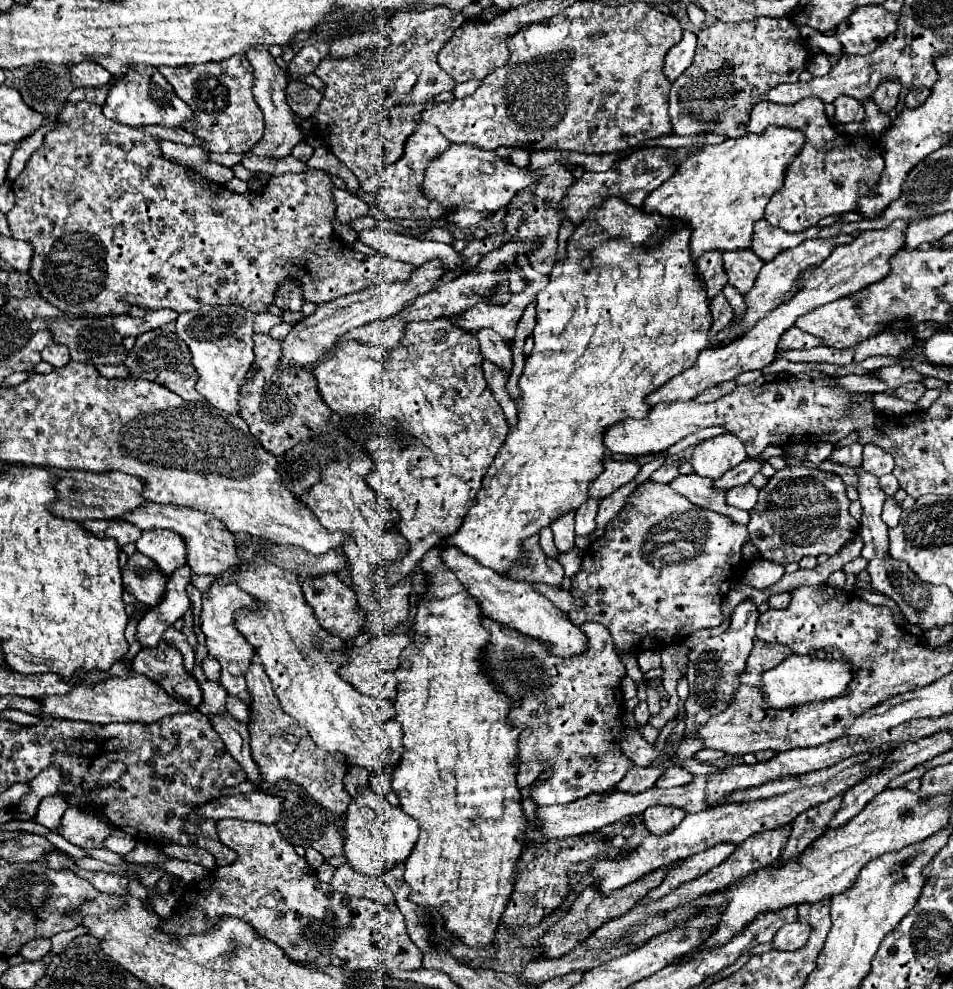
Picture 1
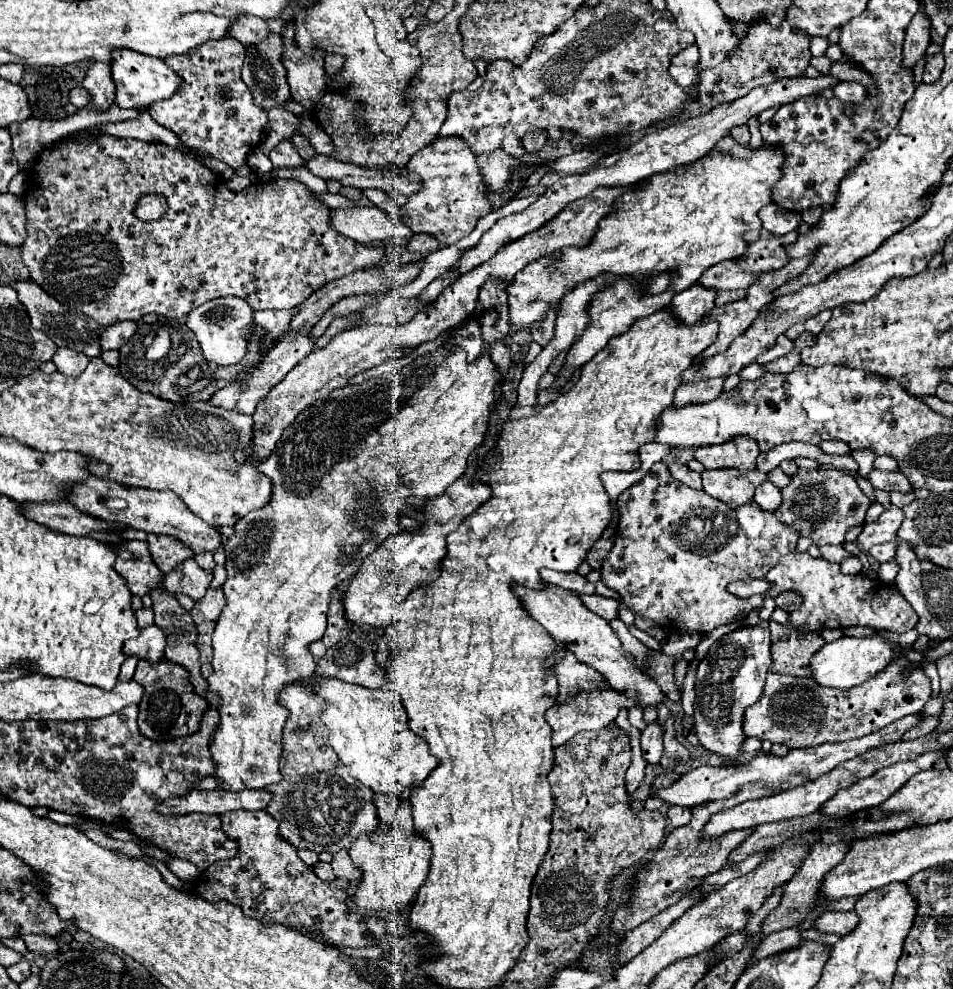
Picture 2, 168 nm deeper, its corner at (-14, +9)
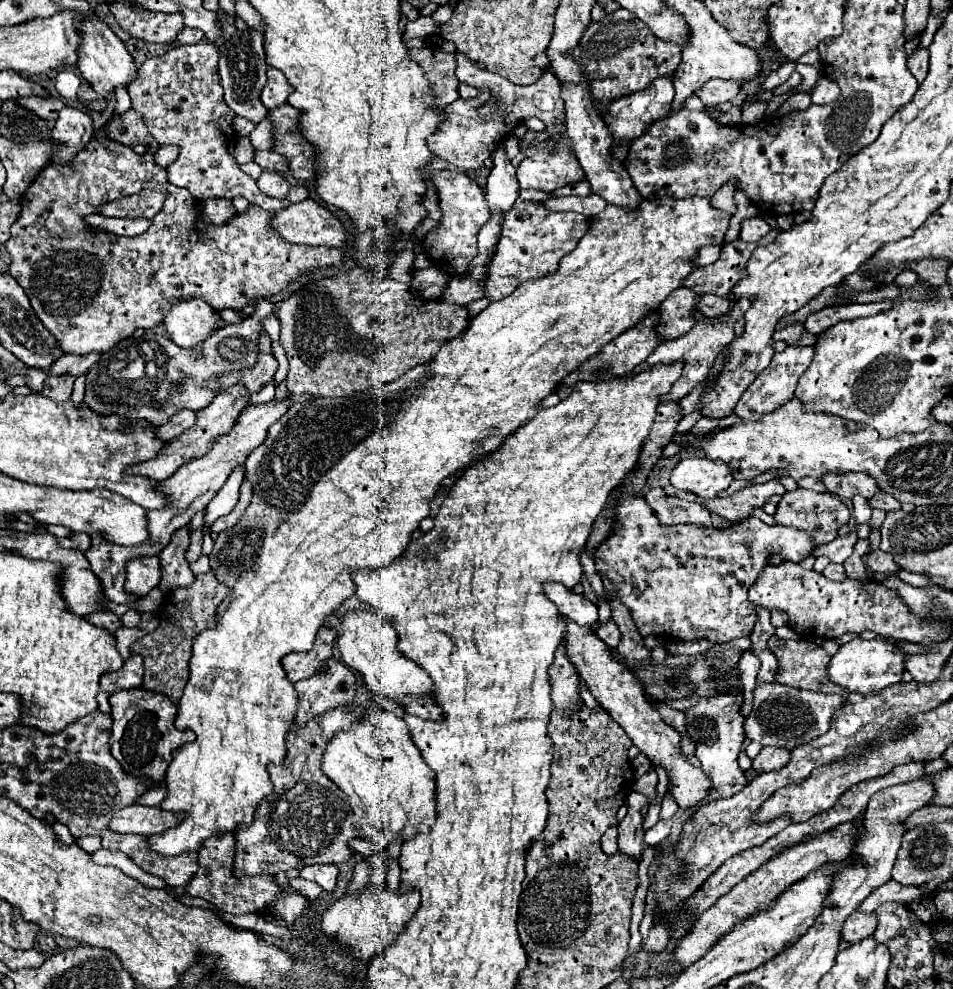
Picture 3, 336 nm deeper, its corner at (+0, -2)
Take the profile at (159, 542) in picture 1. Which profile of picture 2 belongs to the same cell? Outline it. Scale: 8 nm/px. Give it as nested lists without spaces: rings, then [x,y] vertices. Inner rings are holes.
[[[148,535],[146,541],[162,573],[170,573],[178,563],[194,557],[194,551],[190,551],[190,547],[178,543],[178,539],[170,539],[170,535]]]

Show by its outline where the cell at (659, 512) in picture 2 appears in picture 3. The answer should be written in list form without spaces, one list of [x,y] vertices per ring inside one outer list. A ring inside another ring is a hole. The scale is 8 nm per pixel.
[[[642,494],[620,498],[614,534],[596,552],[596,570],[604,580],[606,594],[616,596],[632,612],[632,618],[642,636],[656,636],[664,642],[700,640],[730,642],[740,636],[750,636],[756,624],[756,610],[748,602],[748,588],[756,582],[770,554],[782,554],[792,562],[812,556],[816,542],[802,530],[790,526],[768,526],[758,518],[736,522],[730,530],[708,530],[698,526],[662,526]]]

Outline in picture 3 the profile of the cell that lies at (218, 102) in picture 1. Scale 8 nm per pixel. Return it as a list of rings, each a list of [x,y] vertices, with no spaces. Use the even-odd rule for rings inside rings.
[[[200,42],[194,46],[178,46],[158,58],[146,60],[132,86],[128,86],[132,108],[144,114],[150,134],[160,144],[176,144],[180,148],[178,160],[166,168],[174,186],[190,190],[198,202],[210,198],[234,200],[236,196],[244,196],[262,210],[282,210],[290,206],[290,202],[264,196],[256,186],[256,180],[246,176],[228,152],[228,142],[234,138],[232,120],[236,114],[232,114],[222,98],[220,76],[216,72],[218,58],[216,46]]]

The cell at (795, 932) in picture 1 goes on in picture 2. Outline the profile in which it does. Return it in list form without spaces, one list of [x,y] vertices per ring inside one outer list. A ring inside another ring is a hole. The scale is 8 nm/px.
[[[826,911],[820,917],[814,919],[814,929],[822,933],[834,933],[834,935],[846,935],[850,933],[858,923],[858,917],[854,911]]]

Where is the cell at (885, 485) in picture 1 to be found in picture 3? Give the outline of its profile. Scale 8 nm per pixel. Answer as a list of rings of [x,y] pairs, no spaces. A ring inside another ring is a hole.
[[[880,490],[880,492],[878,492],[874,498],[870,498],[868,502],[870,502],[870,506],[872,506],[872,508],[880,508],[880,510],[884,510],[884,512],[902,508],[902,506],[900,506],[900,502],[898,502],[894,496],[890,496],[890,494],[882,492],[882,490]]]

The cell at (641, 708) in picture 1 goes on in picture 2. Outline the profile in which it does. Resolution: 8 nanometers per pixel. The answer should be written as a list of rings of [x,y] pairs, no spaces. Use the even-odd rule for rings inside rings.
[[[658,721],[648,723],[642,731],[642,755],[648,763],[658,763],[662,757],[662,725]]]

